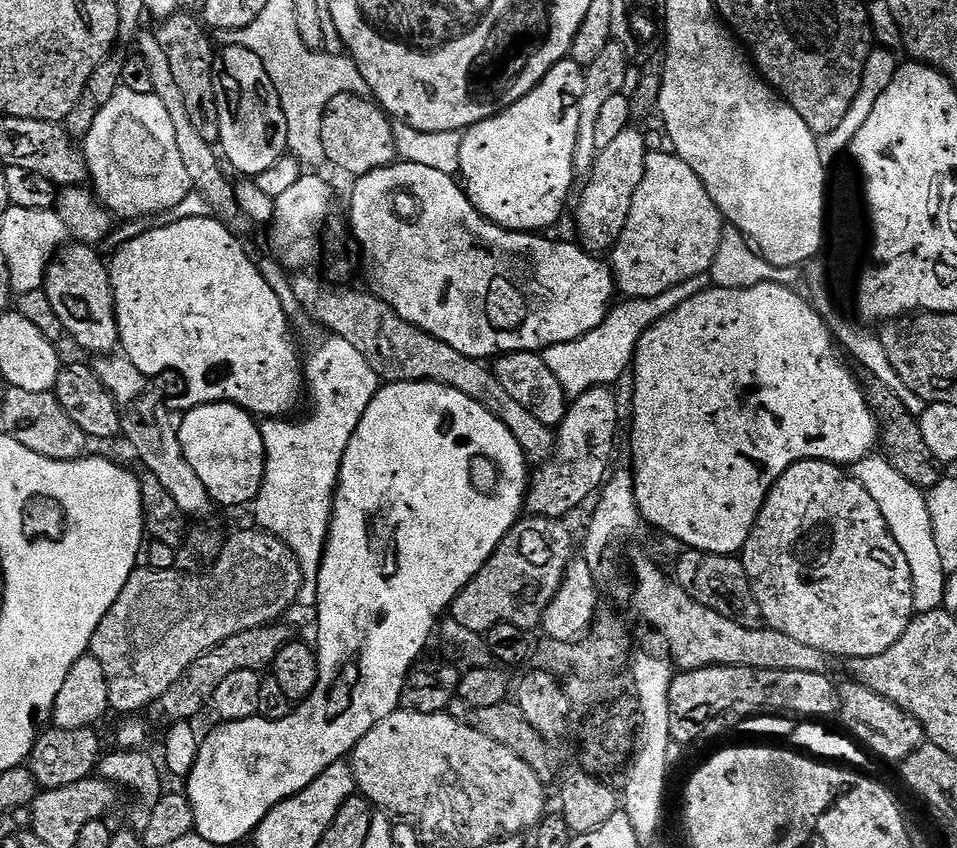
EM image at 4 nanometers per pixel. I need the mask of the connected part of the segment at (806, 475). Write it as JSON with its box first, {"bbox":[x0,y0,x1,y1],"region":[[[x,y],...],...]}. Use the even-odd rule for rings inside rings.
{"bbox":[742,460,916,661],"region":[[[803,460],[787,470],[776,479],[764,500],[762,510],[750,530],[748,540],[742,549],[744,569],[748,579],[752,581],[752,593],[756,595],[758,606],[764,615],[764,623],[769,628],[787,634],[805,646],[814,646],[814,650],[822,650],[829,658],[844,656],[845,661],[854,658],[874,658],[874,654],[886,654],[911,622],[916,607],[914,606],[914,590],[910,578],[910,562],[906,562],[906,554],[902,554],[902,546],[894,542],[894,534],[890,534],[890,526],[886,526],[886,518],[882,518],[882,510],[878,510],[878,502],[870,498],[857,480],[841,465],[831,464],[825,460]]]}

